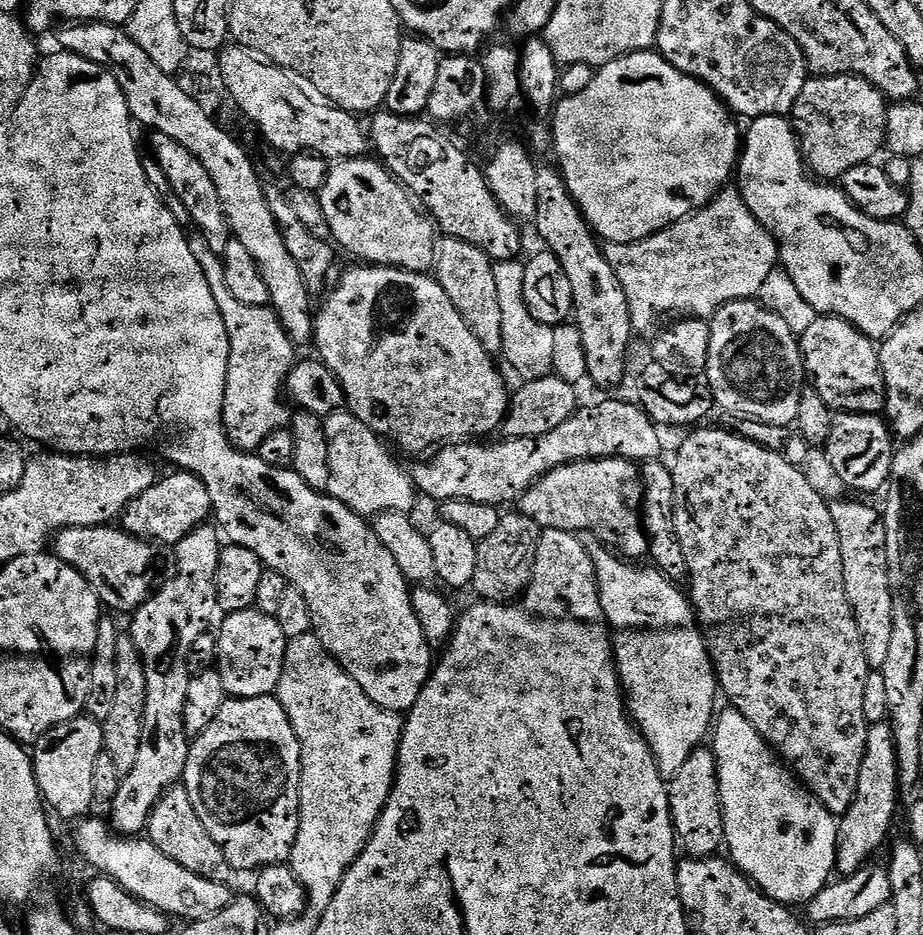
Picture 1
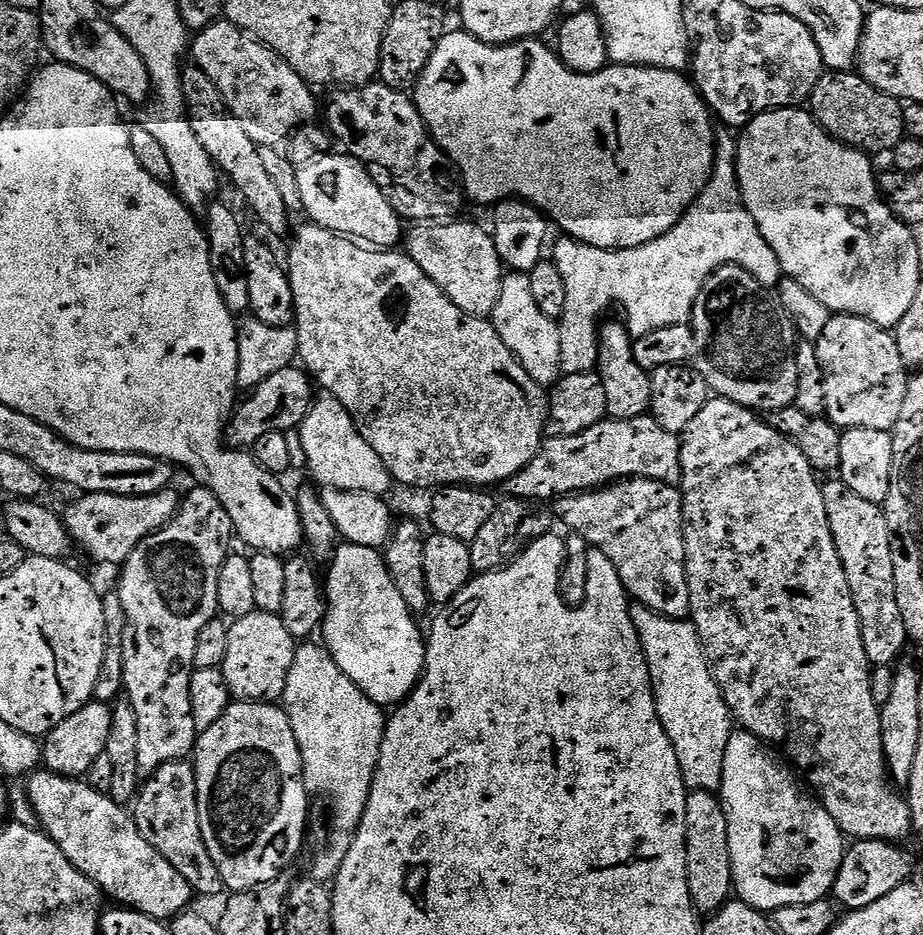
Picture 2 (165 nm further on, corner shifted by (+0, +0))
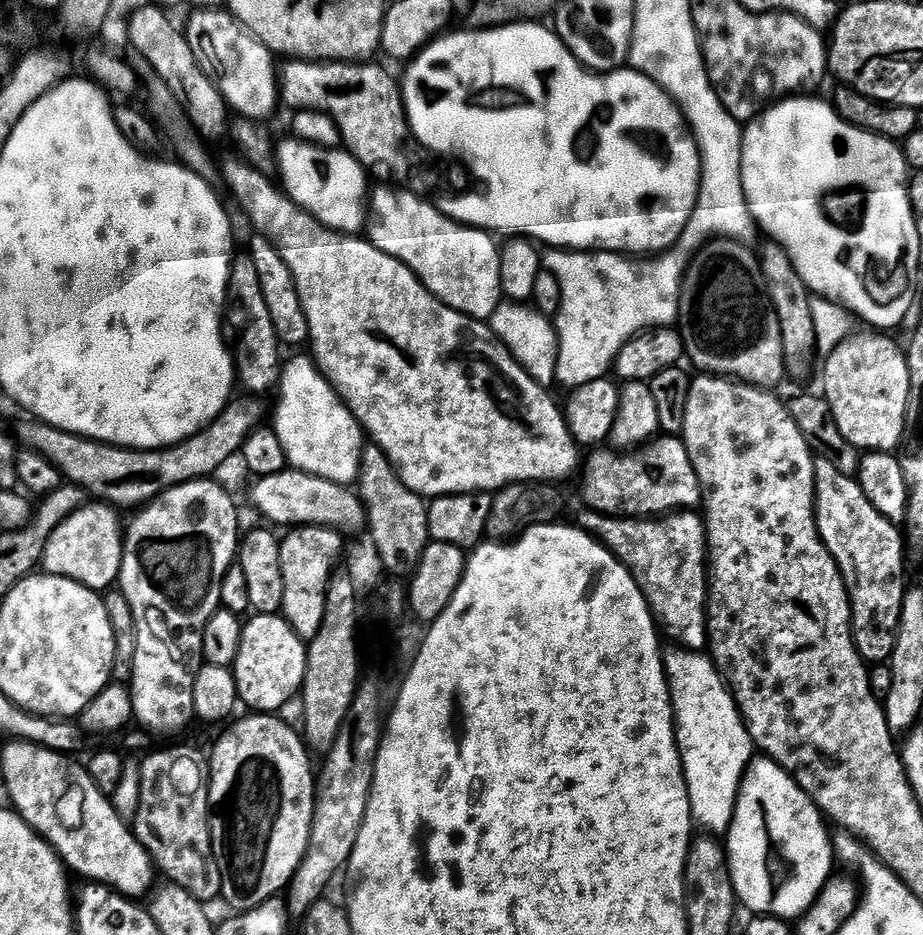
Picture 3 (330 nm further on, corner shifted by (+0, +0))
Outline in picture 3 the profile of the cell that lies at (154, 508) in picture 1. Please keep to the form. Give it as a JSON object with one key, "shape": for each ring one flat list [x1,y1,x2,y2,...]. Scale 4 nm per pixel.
{"shape":[[90,502,75,511,47,540,43,571,47,575,68,577,99,592,107,591,120,577,124,553,124,530,117,515,119,513,104,502]]}

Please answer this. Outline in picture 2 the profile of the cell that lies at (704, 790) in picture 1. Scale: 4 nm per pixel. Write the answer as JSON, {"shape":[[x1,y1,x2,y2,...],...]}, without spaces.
{"shape":[[689,791,686,802,686,874,692,907,700,914,717,912,734,892,730,838,724,806,711,791]]}

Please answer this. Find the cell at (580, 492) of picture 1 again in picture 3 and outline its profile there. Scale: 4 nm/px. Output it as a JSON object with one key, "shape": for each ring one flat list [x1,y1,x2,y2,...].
{"shape":[[584,510,578,520,579,527,583,528,585,532,596,537,621,564,625,564,632,577,638,582,638,586,642,590,642,594,646,598,646,602,650,606,652,615,655,616,657,625,666,633,672,640,677,640,679,647,684,650,704,650,709,647,708,643,708,577,710,575,710,568,706,561,709,559,708,555,708,534,706,525,699,515,692,510,681,510,675,514,669,514,663,518,645,518,642,520,625,520,614,516,604,516,601,512,593,512,591,510]]}

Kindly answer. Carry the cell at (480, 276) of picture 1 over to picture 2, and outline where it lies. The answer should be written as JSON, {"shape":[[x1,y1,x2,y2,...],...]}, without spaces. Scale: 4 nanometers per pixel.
{"shape":[[424,222,413,227,416,229,408,240,406,254,463,312,491,317,506,269,500,262,491,231,483,232,476,224,456,223,460,222]]}

